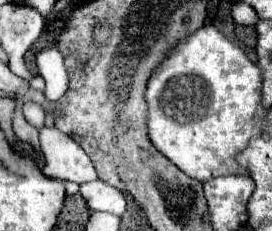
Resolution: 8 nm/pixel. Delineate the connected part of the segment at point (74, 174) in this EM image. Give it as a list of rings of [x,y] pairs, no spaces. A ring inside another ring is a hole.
[[[56,127],[40,129],[40,145],[46,155],[44,175],[70,179],[74,183],[86,183],[96,179],[94,165],[80,145],[76,145],[68,135],[60,133]]]

